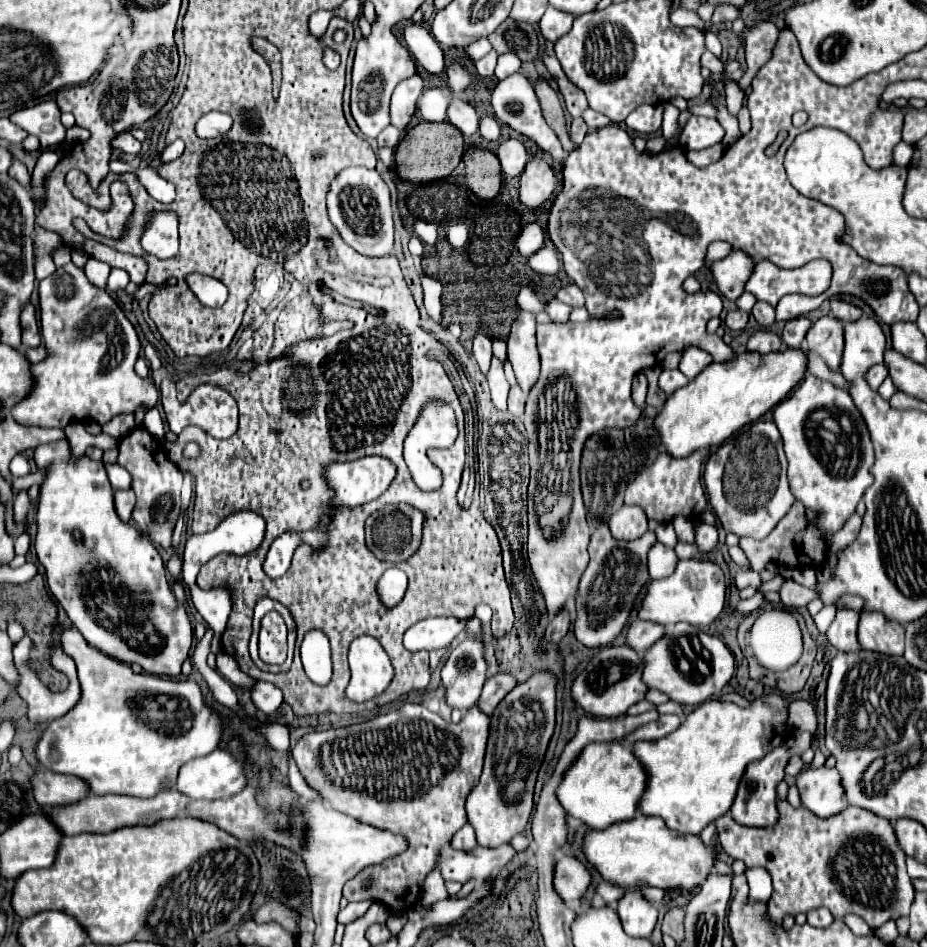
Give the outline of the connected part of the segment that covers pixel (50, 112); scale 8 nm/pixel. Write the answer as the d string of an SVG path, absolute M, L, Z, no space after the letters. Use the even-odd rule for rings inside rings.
M46 100L32 108L18 110L10 116L10 120L24 128L28 134L38 136L42 148L54 148L66 138L66 128L60 122L60 110L56 100Z

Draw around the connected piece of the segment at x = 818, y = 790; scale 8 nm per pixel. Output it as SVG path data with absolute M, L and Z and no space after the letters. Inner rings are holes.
M808 768L798 774L796 786L802 798L802 806L820 818L834 816L848 806L836 768Z

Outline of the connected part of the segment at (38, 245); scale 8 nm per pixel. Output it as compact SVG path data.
M36 226L36 240L34 240L34 252L36 254L50 254L52 248L56 248L58 244L60 244L60 236L58 234Z

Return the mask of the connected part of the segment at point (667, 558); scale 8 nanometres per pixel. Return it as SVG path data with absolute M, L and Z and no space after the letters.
M656 542L650 552L648 552L648 570L650 570L650 578L658 580L658 578L666 578L670 574L674 574L678 564L678 556L672 548Z

